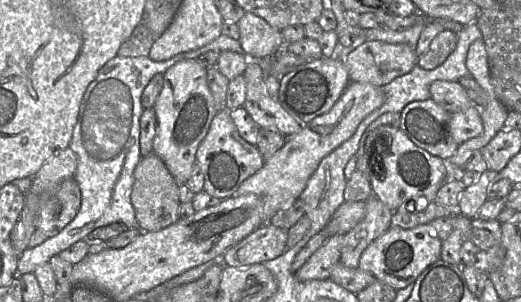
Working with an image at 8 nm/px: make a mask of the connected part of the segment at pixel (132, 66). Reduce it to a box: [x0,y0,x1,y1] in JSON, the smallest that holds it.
[17,35,242,275]

